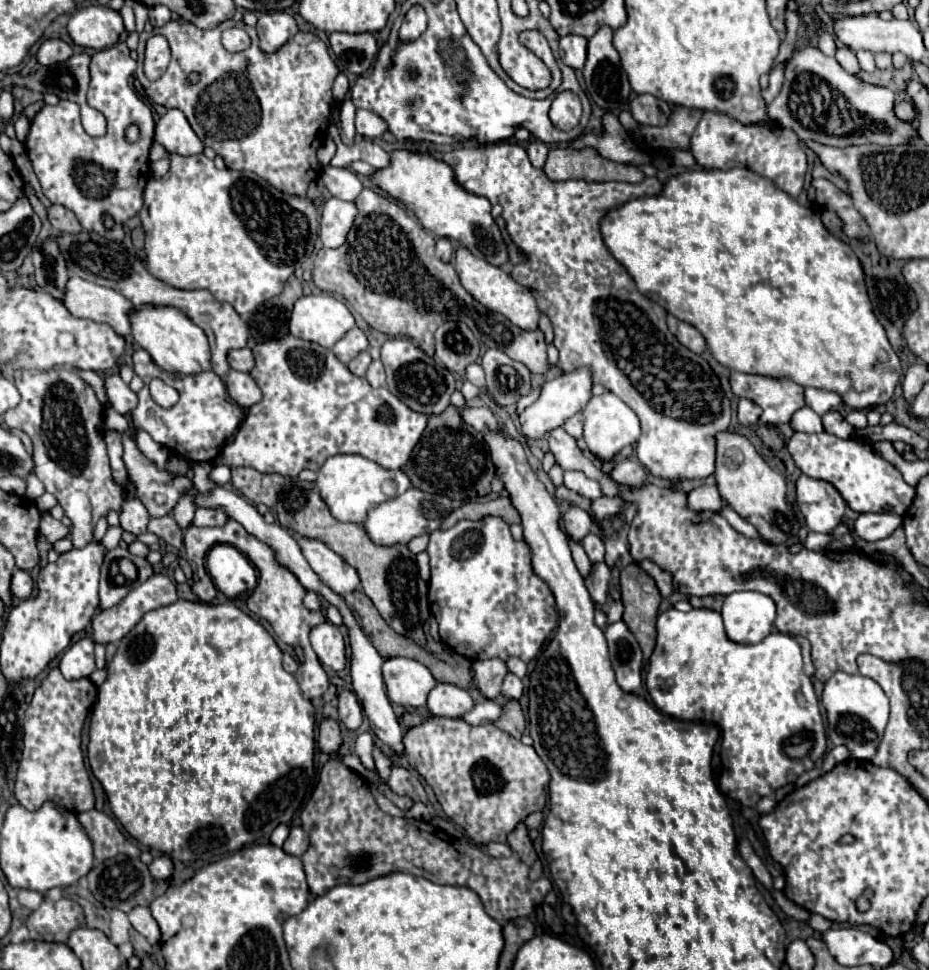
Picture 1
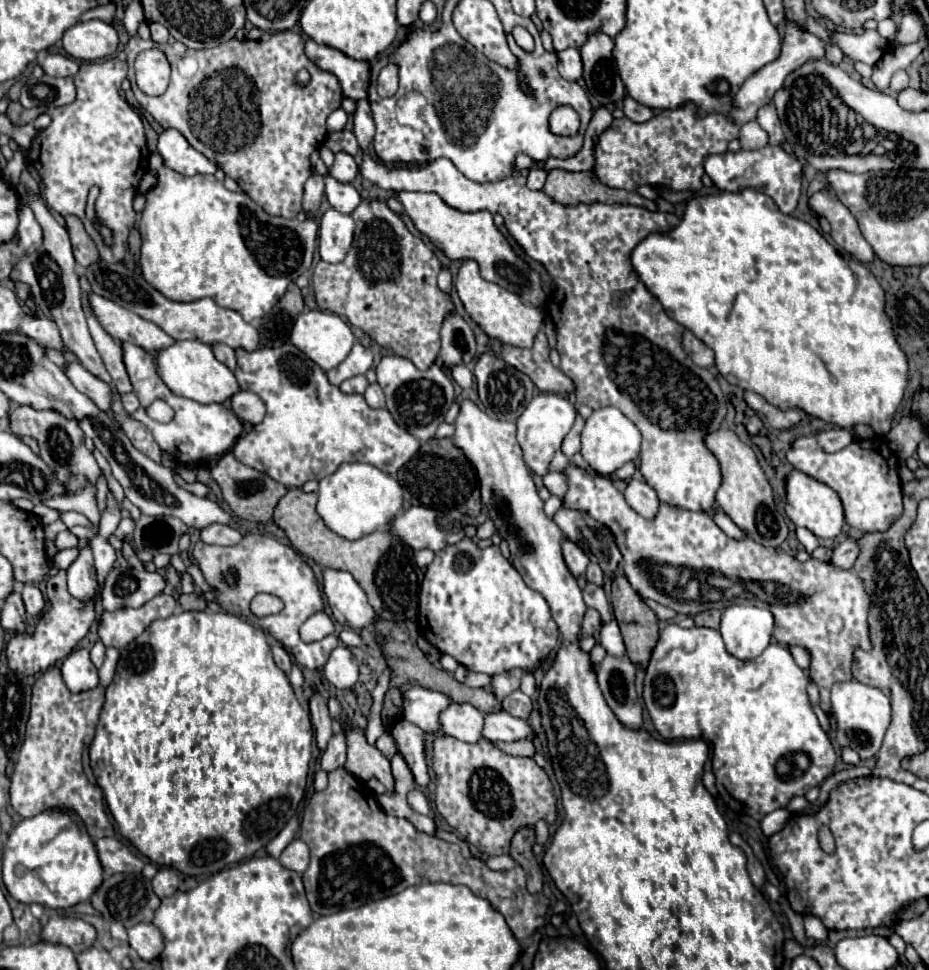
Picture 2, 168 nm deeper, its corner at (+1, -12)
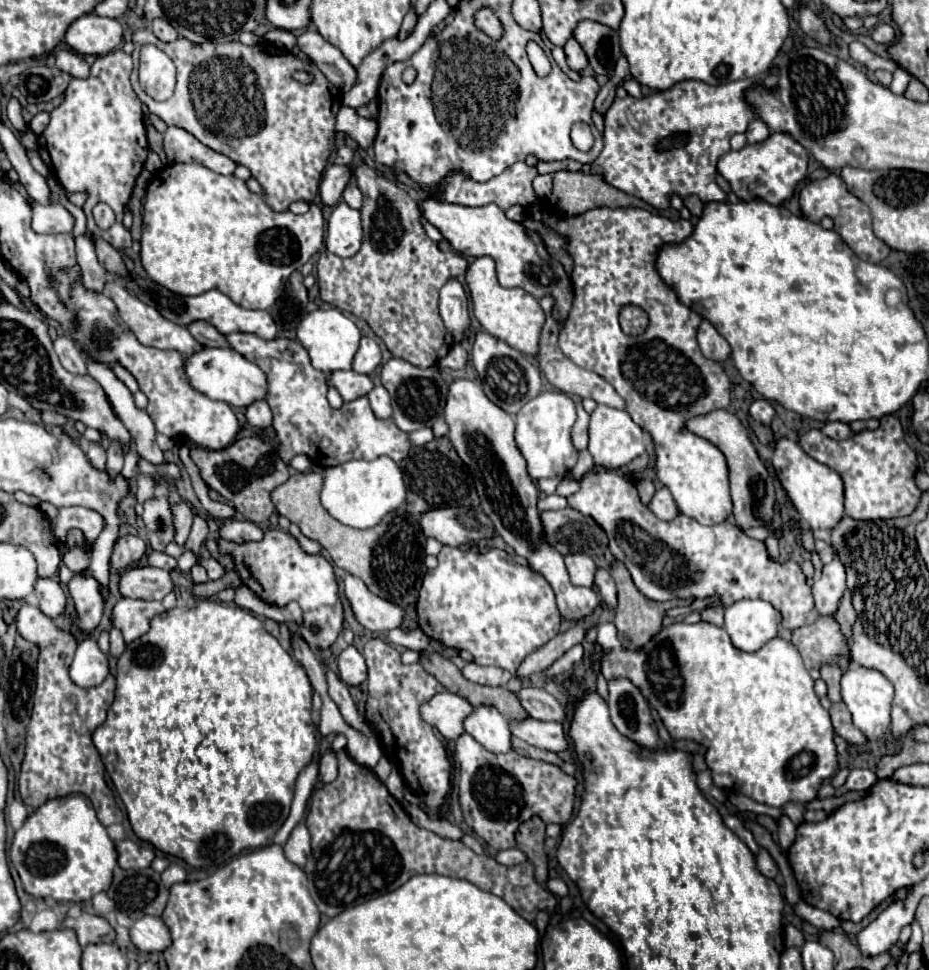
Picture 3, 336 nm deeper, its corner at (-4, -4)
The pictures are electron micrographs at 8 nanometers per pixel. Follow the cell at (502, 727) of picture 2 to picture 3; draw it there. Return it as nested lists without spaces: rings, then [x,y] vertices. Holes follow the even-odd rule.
[[[525,717],[519,721],[511,721],[509,729],[515,737],[527,741],[529,745],[559,753],[567,749],[567,735],[561,723],[555,721],[539,721],[533,717]]]

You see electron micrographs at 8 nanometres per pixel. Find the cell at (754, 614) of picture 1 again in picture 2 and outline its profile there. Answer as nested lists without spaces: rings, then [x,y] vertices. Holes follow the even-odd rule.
[[[732,605],[722,613],[720,633],[726,651],[738,659],[758,657],[770,643],[774,617],[768,609]]]

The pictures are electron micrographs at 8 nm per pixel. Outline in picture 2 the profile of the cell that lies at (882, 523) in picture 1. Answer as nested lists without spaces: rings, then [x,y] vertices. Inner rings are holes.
[[[848,537],[846,541],[842,541],[842,543],[834,549],[834,555],[832,555],[830,563],[832,563],[834,567],[840,567],[840,569],[852,569],[856,557],[858,557],[856,537]]]

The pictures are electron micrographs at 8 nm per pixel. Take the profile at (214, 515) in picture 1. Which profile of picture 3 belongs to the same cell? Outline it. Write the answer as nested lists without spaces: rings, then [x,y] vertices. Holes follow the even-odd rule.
[[[229,519],[225,521],[221,527],[219,527],[219,535],[223,539],[229,539],[229,541],[257,541],[261,539],[263,531],[261,527],[257,527],[255,523],[251,521],[239,521],[239,519]]]

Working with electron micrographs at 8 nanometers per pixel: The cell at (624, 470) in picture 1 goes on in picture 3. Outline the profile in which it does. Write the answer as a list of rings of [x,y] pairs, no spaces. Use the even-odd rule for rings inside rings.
[[[667,487],[657,489],[647,507],[663,521],[669,521],[669,519],[673,519],[673,515],[677,515],[677,507],[673,505],[673,497]]]

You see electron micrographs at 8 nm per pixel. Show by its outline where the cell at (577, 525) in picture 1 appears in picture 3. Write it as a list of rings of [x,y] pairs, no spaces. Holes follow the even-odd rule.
[[[569,553],[565,555],[565,565],[571,577],[573,585],[593,585],[593,575],[595,575],[595,561],[585,555],[585,553]]]

